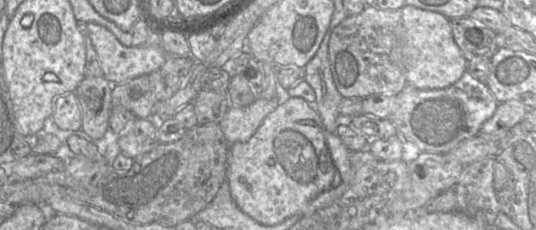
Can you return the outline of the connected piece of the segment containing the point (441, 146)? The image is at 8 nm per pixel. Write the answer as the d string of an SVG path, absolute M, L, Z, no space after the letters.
M466 71L456 83L442 89L417 89L407 85L396 95L390 121L400 137L415 144L421 152L447 153L481 133L482 125L493 116L498 105L486 83Z

